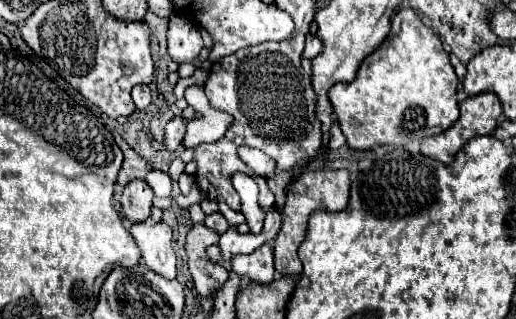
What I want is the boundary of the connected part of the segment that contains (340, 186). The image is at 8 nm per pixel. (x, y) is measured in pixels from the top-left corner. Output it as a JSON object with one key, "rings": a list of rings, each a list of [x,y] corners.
{"rings":[[[323,168],[306,170],[298,175],[286,194],[286,202],[282,208],[282,228],[276,236],[276,246],[274,246],[276,270],[280,274],[298,276],[302,272],[302,262],[300,262],[296,252],[298,252],[298,246],[302,244],[302,240],[306,238],[308,216],[316,210],[326,210],[326,212],[344,210],[348,204],[348,192],[350,192],[350,172],[348,170]]]}

